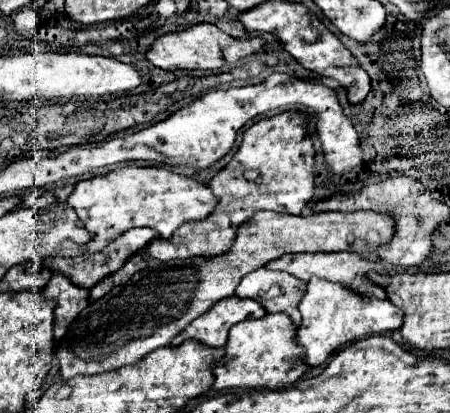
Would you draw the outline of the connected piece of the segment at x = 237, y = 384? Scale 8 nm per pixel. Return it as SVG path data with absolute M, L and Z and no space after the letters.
M266 314L260 320L248 320L232 326L226 356L214 370L214 388L270 388L284 390L296 384L310 366L304 362L304 350L296 342L296 326L288 314Z

